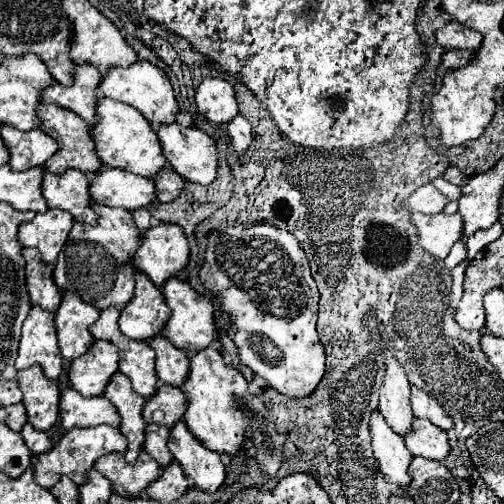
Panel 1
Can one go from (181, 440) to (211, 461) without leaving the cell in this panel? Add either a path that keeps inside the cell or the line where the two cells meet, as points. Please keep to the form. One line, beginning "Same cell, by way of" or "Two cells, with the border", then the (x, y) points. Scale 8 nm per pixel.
Same cell, by way of (197, 448)

